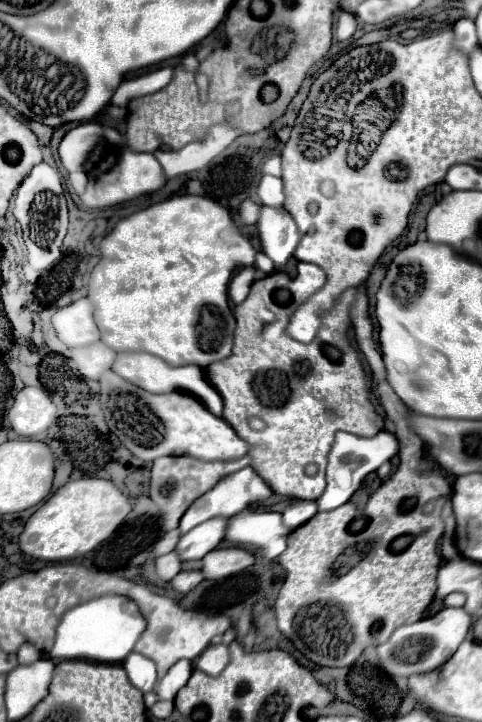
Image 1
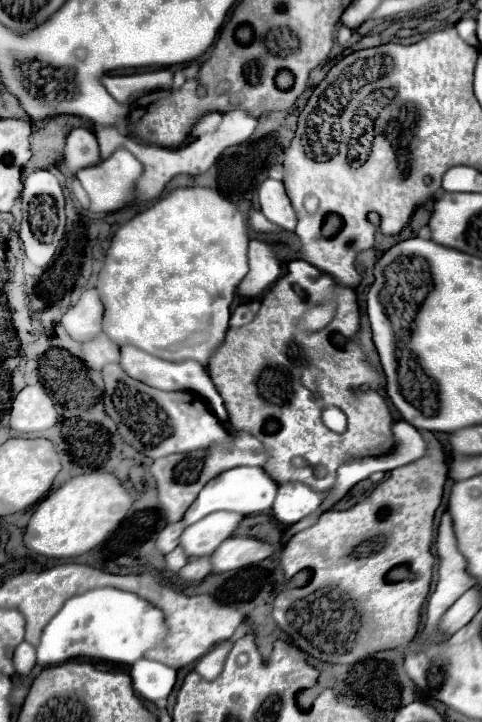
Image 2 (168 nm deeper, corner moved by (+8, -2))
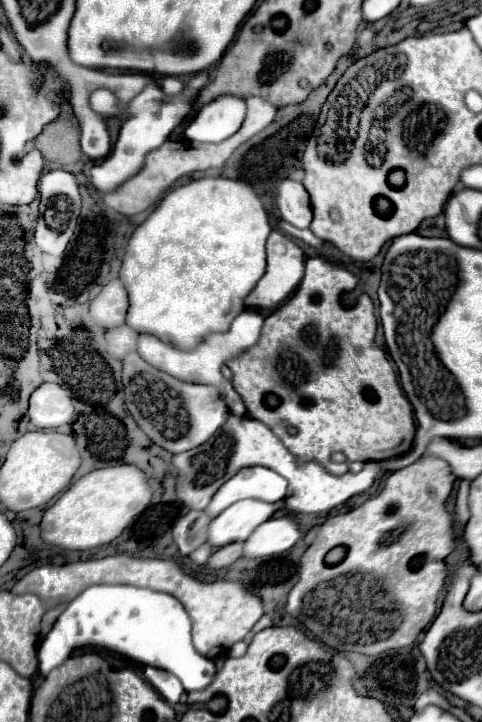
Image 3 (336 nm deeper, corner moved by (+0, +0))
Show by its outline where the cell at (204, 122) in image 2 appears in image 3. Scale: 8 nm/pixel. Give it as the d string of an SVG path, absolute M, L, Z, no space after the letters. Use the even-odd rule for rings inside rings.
M222 95L198 111L184 135L198 143L220 143L240 129L244 117L246 101L234 95Z

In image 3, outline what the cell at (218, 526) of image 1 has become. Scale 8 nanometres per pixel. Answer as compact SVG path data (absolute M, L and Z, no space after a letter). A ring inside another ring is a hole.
M244 499L224 509L208 527L208 543L224 547L228 543L246 541L258 525L268 521L280 509L278 503L262 503L258 499Z

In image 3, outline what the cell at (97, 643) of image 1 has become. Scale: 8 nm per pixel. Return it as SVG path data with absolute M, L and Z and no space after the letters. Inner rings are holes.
M92 585L66 605L50 633L44 637L38 648L38 670L47 676L56 668L54 664L61 665L78 649L64 639L76 639L76 647L94 645L118 651L138 663L174 673L186 691L202 691L212 683L216 667L194 649L190 629L192 621L184 605L168 593L156 593L132 585Z

